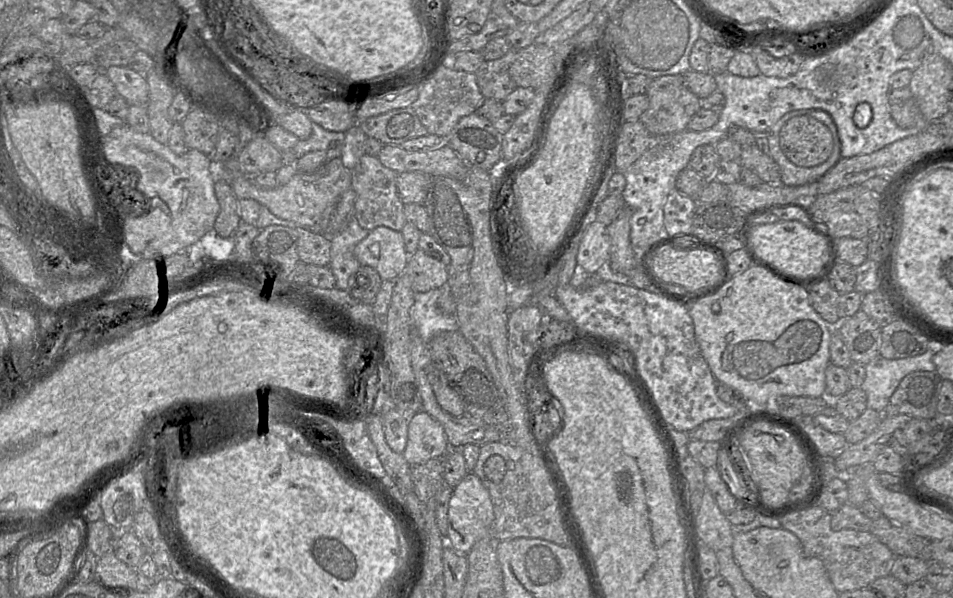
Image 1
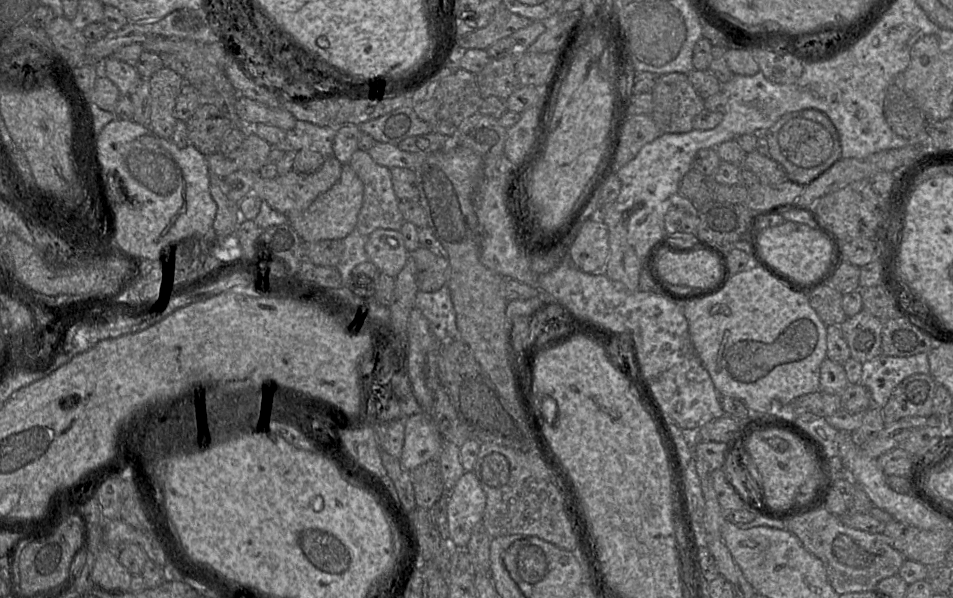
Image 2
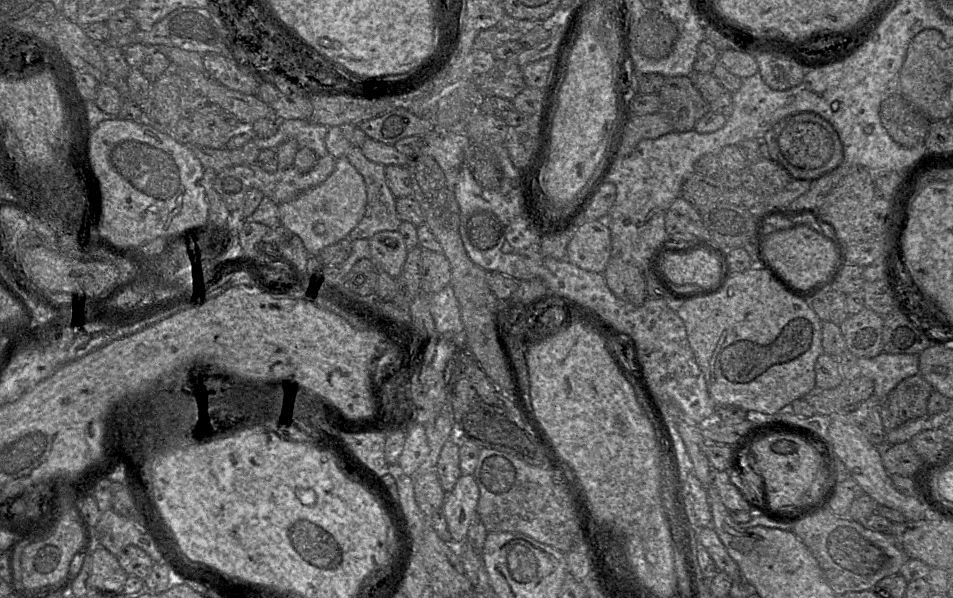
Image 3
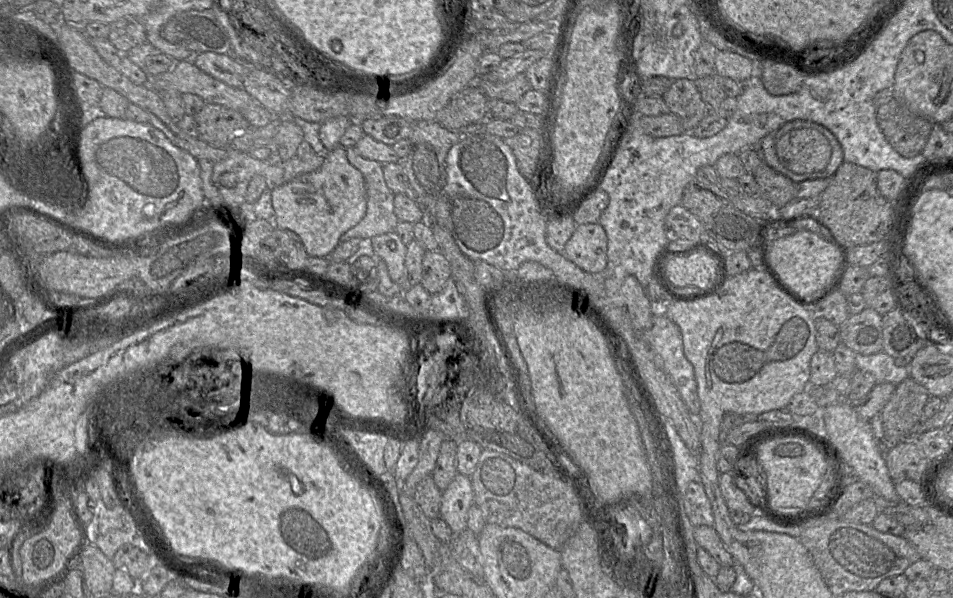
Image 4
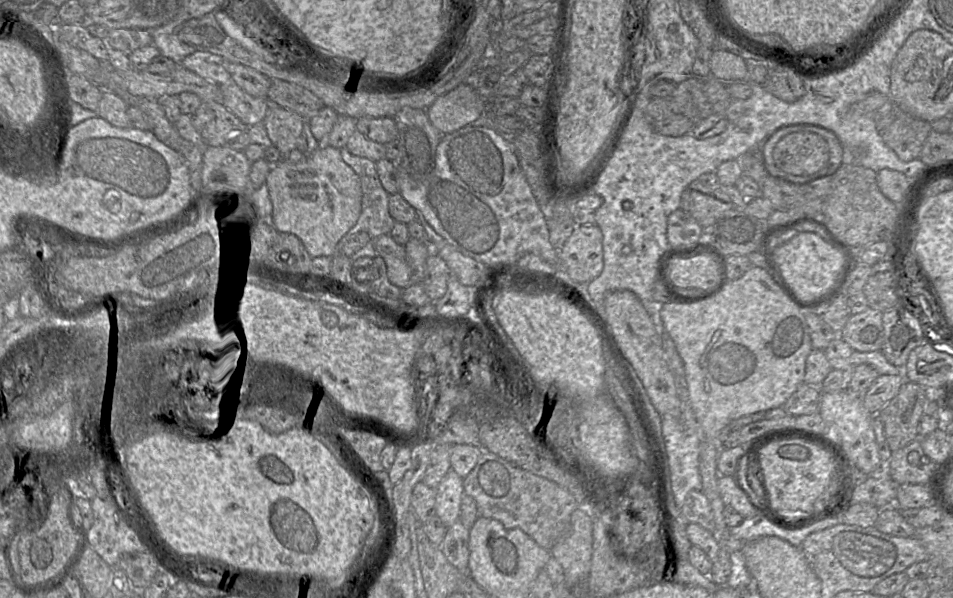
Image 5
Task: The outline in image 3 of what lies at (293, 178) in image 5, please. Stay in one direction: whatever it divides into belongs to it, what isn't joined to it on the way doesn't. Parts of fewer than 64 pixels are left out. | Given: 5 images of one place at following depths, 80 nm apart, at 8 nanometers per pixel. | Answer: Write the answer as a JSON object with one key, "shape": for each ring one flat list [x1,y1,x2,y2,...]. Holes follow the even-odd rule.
{"shape":[[346,156,337,158,329,177,321,184,300,193,293,200,278,205,280,224,297,235,310,256,348,237,363,218,367,193,362,175]]}

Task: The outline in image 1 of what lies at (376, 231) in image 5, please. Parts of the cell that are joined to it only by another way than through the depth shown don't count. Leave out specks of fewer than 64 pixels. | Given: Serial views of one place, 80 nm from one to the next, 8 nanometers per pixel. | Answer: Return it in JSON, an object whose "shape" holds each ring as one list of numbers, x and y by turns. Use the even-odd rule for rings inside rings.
{"shape":[[368,154,362,155,351,170,351,188,356,193,354,215,362,228,371,231,378,226,385,226,401,232,406,219,403,213,404,203,397,192,397,174,385,167,377,156]]}

